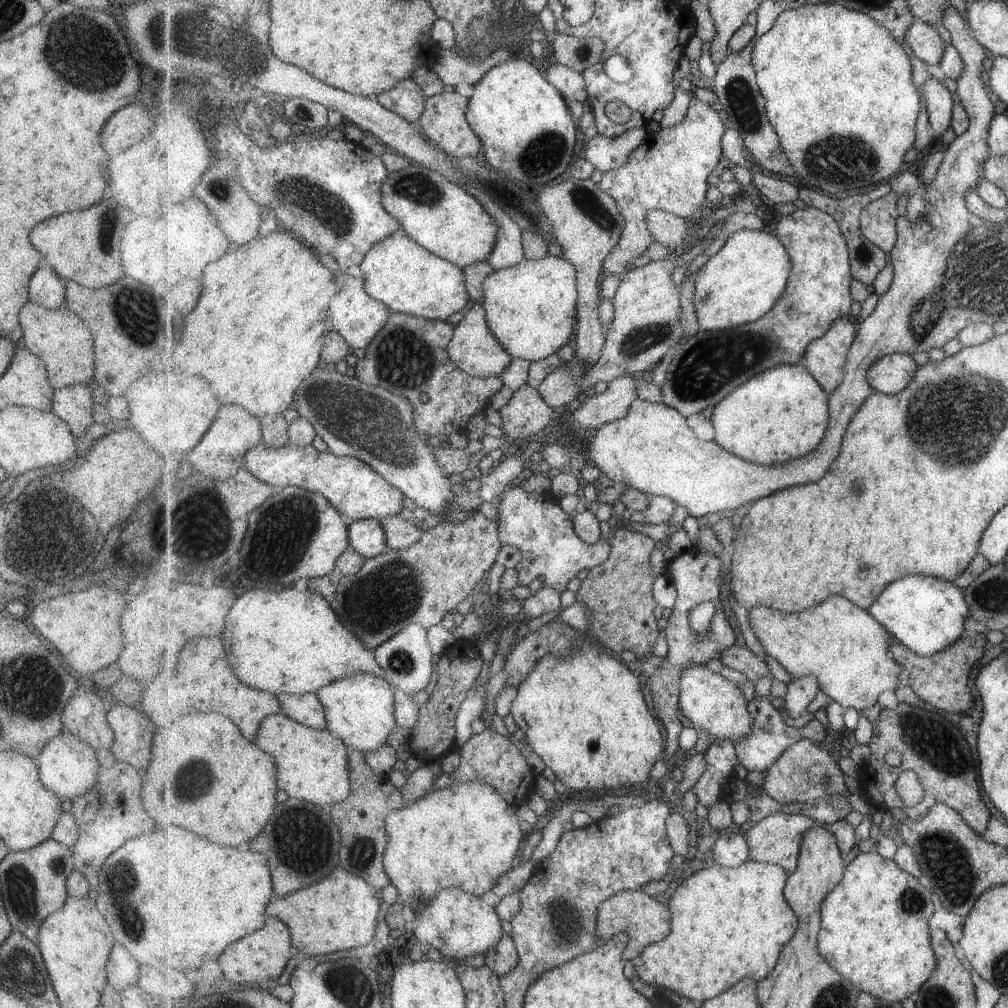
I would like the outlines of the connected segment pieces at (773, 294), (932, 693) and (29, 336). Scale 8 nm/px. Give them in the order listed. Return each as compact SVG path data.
M751 229L732 234L695 278L692 300L699 329L733 329L766 316L786 292L793 268L790 252L777 234Z
M965 633L955 644L951 644L945 650L939 650L937 654L922 656L907 648L902 643L893 642L890 647L890 654L905 669L910 671L909 686L913 692L923 701L931 702L939 710L947 712L967 712L973 706L973 696L967 686L967 676L971 672L971 666L983 656L983 646L987 646L986 638L983 633Z
M27 301L18 314L22 329L21 346L39 357L46 368L47 381L53 390L92 381L94 371L93 337L87 325L68 308L46 309Z

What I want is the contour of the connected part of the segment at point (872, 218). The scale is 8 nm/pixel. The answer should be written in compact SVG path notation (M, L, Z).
M892 190L874 199L862 210L864 235L885 253L892 253L898 244L898 220L901 208L897 205L899 194Z

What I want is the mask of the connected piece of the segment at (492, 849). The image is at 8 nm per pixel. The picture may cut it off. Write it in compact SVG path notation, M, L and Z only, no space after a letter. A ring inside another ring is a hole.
M479 781L455 783L444 789L435 789L412 805L393 811L386 820L390 844L386 850L386 871L391 883L400 892L401 901L407 902L415 914L421 914L427 905L446 889L463 889L475 896L488 893L502 874L516 866L515 856L527 833L519 826L520 818L495 787Z

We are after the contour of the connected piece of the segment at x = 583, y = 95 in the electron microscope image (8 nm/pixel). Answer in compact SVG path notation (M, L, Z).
M556 62L548 68L546 77L563 93L567 102L588 103L589 95L583 72Z

